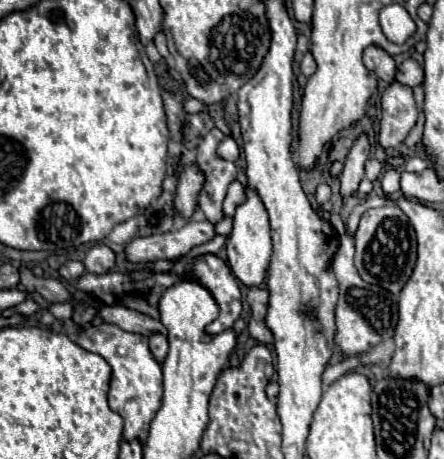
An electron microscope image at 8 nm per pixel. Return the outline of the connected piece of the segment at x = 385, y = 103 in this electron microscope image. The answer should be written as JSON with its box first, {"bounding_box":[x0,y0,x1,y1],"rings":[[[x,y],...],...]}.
{"bounding_box":[379,82,417,148],"rings":[[[391,82],[383,96],[381,96],[381,132],[379,132],[379,144],[383,148],[397,148],[397,142],[405,140],[409,130],[417,122],[417,106],[413,98],[413,90],[409,86],[403,86],[401,82]]]}

